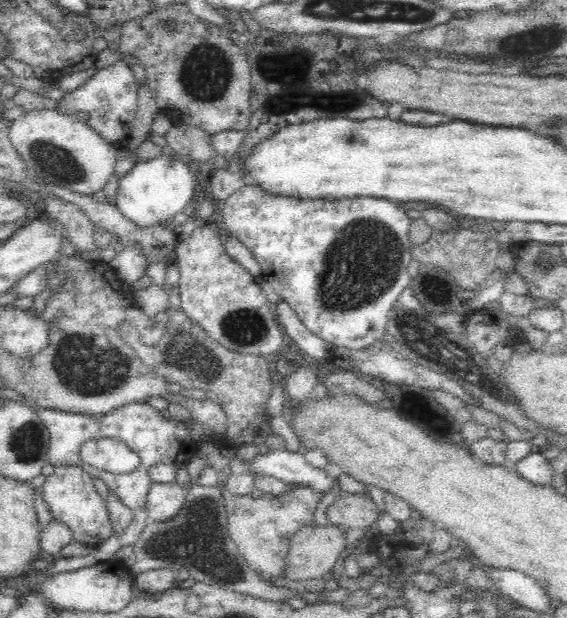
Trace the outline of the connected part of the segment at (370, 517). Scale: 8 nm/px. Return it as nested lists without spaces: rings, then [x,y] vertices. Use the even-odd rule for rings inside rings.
[[[343,493],[327,509],[327,519],[335,527],[365,531],[379,521],[379,507],[367,495]]]

